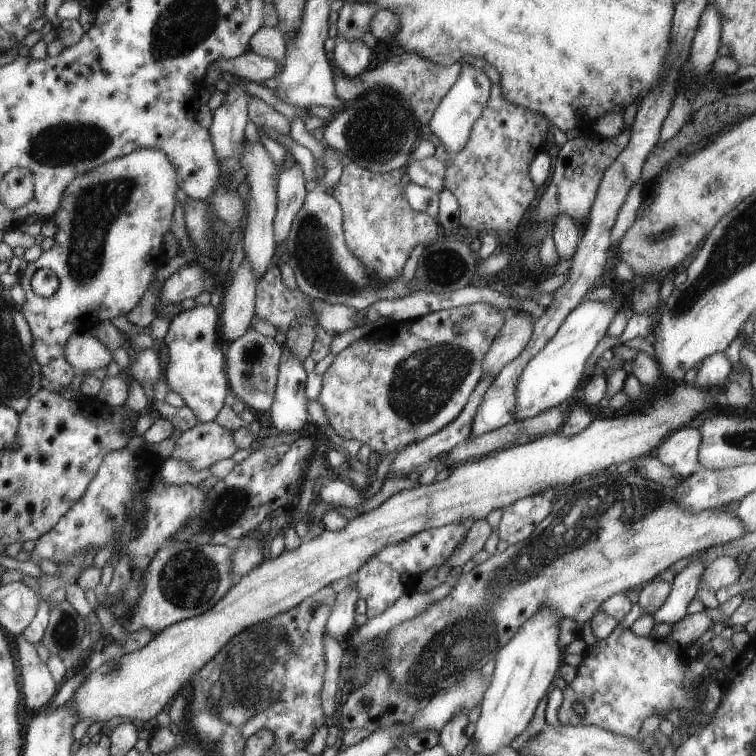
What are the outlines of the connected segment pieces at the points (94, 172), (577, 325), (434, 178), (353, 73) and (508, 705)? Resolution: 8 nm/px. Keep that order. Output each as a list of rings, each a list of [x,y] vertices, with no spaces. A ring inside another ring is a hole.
[[[136,148],[122,157],[105,161],[94,169],[78,174],[63,189],[61,201],[52,218],[56,224],[51,236],[53,244],[35,261],[26,264],[18,280],[25,292],[21,309],[33,332],[34,357],[41,366],[41,388],[54,393],[63,389],[70,391],[68,386],[74,370],[64,357],[66,337],[87,325],[125,316],[145,294],[158,267],[155,261],[162,255],[161,238],[169,230],[177,185],[174,166],[166,154],[158,150]],[[38,268],[49,268],[59,282],[58,288],[49,297],[38,296],[29,285],[32,274]]]
[[[613,293],[609,301],[585,300],[579,304],[563,319],[561,326],[555,331],[551,340],[529,359],[525,368],[521,371],[516,382],[516,403],[514,420],[522,420],[534,417],[542,410],[550,409],[567,398],[567,394],[577,388],[575,384],[581,378],[583,364],[595,344],[603,338],[609,322],[619,310],[626,310],[625,297]]]
[[[433,155],[411,161],[405,168],[410,182],[414,185],[434,190],[436,193],[444,188],[443,179],[446,164],[437,160]]]
[[[335,36],[331,63],[335,69],[341,70],[346,77],[357,77],[365,71],[371,60],[371,49],[359,41],[346,41]]]
[[[549,607],[534,611],[532,617],[519,625],[518,632],[498,650],[494,658],[493,675],[479,703],[479,717],[475,723],[474,733],[470,737],[471,742],[476,746],[476,753],[488,755],[501,747],[509,746],[511,740],[519,735],[531,720],[539,698],[548,692],[547,688],[561,662],[558,623],[562,618],[563,616]]]

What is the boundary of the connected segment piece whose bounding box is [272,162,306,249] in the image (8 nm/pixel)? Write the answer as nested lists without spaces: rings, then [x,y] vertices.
[[[299,164],[280,171],[276,180],[276,213],[272,220],[274,248],[286,240],[292,220],[304,201],[305,180]]]

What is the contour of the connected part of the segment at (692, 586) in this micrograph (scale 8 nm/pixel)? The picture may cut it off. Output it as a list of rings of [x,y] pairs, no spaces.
[[[693,558],[685,569],[673,577],[670,593],[651,615],[655,623],[672,625],[685,616],[687,604],[696,596],[697,582],[703,569],[703,564]]]

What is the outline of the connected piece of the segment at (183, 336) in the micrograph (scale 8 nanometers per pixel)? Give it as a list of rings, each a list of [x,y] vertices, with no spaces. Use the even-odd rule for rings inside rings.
[[[209,304],[182,310],[169,321],[163,340],[169,357],[163,380],[168,390],[179,394],[184,405],[201,423],[216,420],[223,406],[223,398],[229,393],[224,369],[224,345],[217,330],[218,316],[219,310],[214,310]]]

